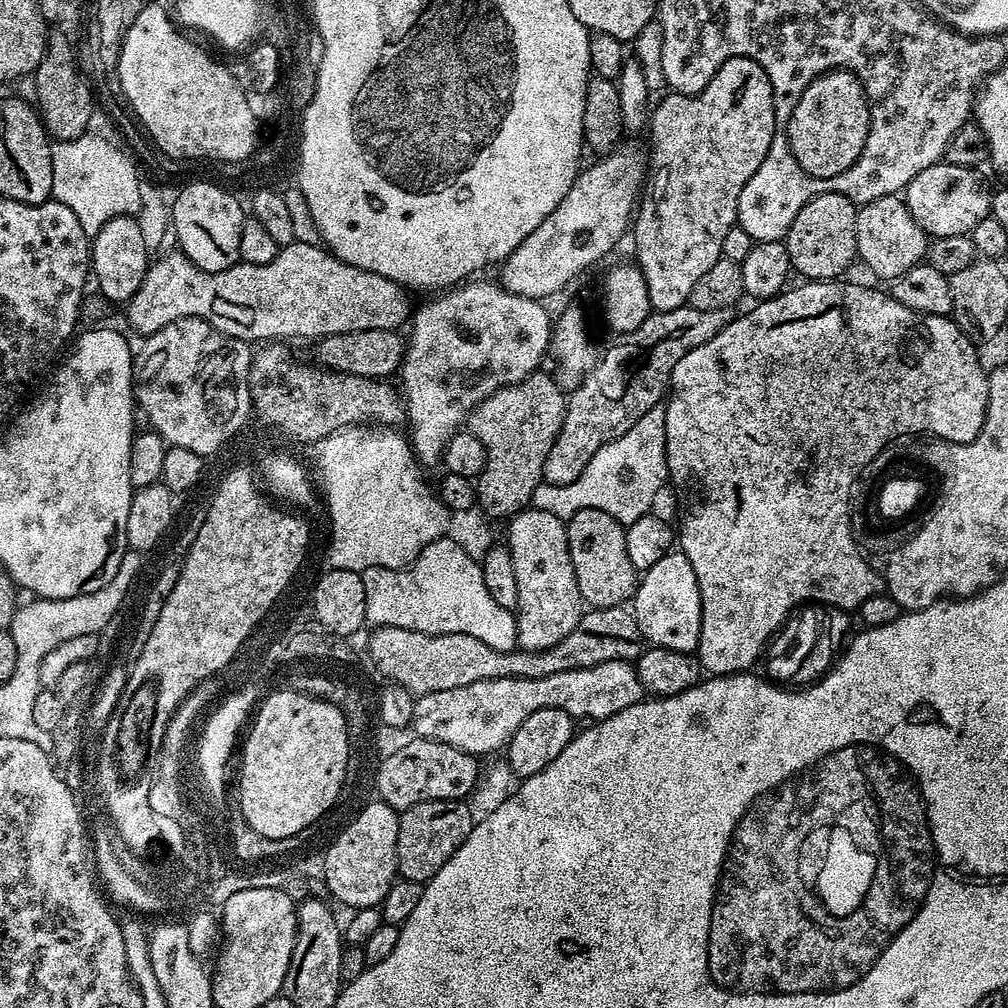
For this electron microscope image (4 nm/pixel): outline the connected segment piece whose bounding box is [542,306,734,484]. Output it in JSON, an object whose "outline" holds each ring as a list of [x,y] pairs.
{"outline":[[[685,306],[669,312],[653,311],[638,330],[623,333],[617,339],[620,341],[608,353],[603,353],[583,381],[571,389],[562,430],[558,430],[554,446],[550,446],[550,454],[544,456],[543,483],[569,484],[577,480],[602,446],[626,434],[646,410],[657,407],[665,399],[672,371],[681,358],[710,342],[710,338],[721,332],[733,318],[730,308],[698,310]]]}

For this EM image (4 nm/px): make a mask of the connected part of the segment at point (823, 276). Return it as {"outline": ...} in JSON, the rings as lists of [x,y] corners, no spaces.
{"outline":[[[824,192],[821,196],[816,196],[810,202],[806,202],[806,206],[802,206],[802,210],[798,210],[798,218],[794,218],[794,222],[790,226],[786,243],[788,253],[790,254],[790,262],[793,269],[797,273],[801,272],[801,277],[807,278],[809,281],[826,280],[835,281],[848,267],[852,264],[852,259],[857,259],[856,250],[856,214],[858,208],[853,204],[849,196],[844,196],[840,192]]]}

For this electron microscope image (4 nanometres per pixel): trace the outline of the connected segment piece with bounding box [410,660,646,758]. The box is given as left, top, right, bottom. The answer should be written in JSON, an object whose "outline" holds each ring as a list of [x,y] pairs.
{"outline":[[[615,660],[589,668],[562,670],[562,674],[546,678],[511,676],[458,686],[458,690],[438,690],[416,700],[410,728],[417,737],[437,740],[480,758],[483,752],[496,752],[499,748],[501,751],[534,710],[560,708],[574,718],[588,720],[584,722],[599,722],[640,703],[645,696],[635,667],[629,661]]]}

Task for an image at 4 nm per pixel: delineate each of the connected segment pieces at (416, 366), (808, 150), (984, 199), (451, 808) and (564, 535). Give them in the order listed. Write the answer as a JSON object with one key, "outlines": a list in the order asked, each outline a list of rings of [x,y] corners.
{"outlines":[[[[472,278],[467,282],[461,283],[459,286],[453,287],[451,290],[445,291],[437,300],[432,300],[429,304],[424,304],[420,309],[415,309],[414,315],[411,317],[412,333],[406,336],[406,351],[404,354],[404,362],[402,365],[402,376],[404,372],[404,388],[402,387],[402,400],[408,404],[408,424],[412,427],[410,431],[410,443],[412,451],[419,463],[432,464],[441,459],[444,455],[444,449],[448,447],[452,436],[461,431],[465,427],[466,421],[471,413],[480,407],[481,402],[488,396],[492,396],[500,388],[508,388],[512,384],[521,384],[526,377],[531,376],[533,372],[541,367],[540,364],[544,360],[544,356],[549,355],[549,340],[552,337],[553,317],[548,317],[548,312],[544,309],[545,305],[538,300],[531,300],[525,296],[518,294],[510,294],[510,290],[501,288],[499,283],[488,280],[480,280],[484,278]]],[[[847,70],[827,72],[818,77],[813,84],[802,94],[798,106],[790,114],[786,121],[786,135],[788,145],[802,170],[807,176],[813,176],[819,180],[829,180],[840,176],[848,168],[856,167],[862,150],[866,146],[868,131],[872,128],[872,110],[870,96],[866,91],[866,84],[857,73]]],[[[947,162],[922,170],[922,174],[915,176],[902,193],[910,214],[914,214],[914,222],[918,222],[918,226],[932,238],[969,235],[972,228],[992,211],[992,192],[976,175],[971,168]]],[[[427,800],[400,813],[396,867],[405,880],[424,884],[446,866],[446,862],[466,842],[472,832],[474,817],[464,800]]],[[[538,506],[517,511],[507,521],[506,547],[514,566],[514,582],[518,582],[516,615],[516,640],[526,652],[541,652],[566,638],[586,611],[580,597],[574,566],[570,562],[568,529],[559,516]]]]}

